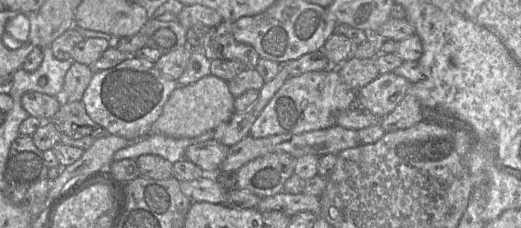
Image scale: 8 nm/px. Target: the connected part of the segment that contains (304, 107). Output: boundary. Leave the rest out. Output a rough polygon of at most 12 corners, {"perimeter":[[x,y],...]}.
{"perimeter":[[338,68],[290,76],[250,135],[326,129],[358,91]]}

